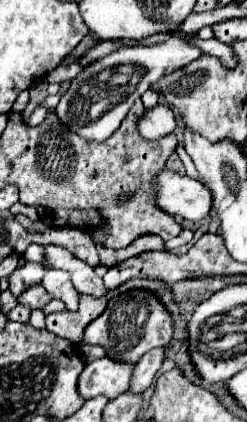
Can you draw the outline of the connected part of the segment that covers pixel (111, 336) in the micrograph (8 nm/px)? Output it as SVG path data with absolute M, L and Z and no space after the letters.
M129 291L113 297L107 309L93 323L87 325L83 343L101 345L105 349L105 355L113 361L137 363L147 351L167 345L171 341L171 335L173 321L161 301L147 291Z

